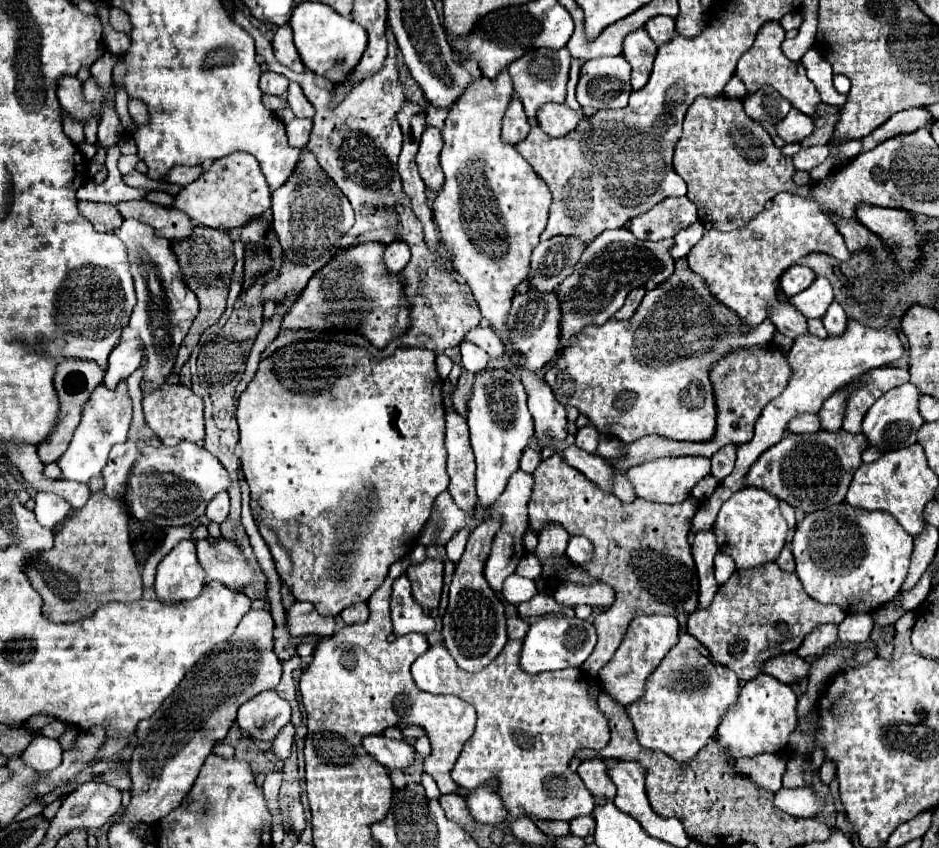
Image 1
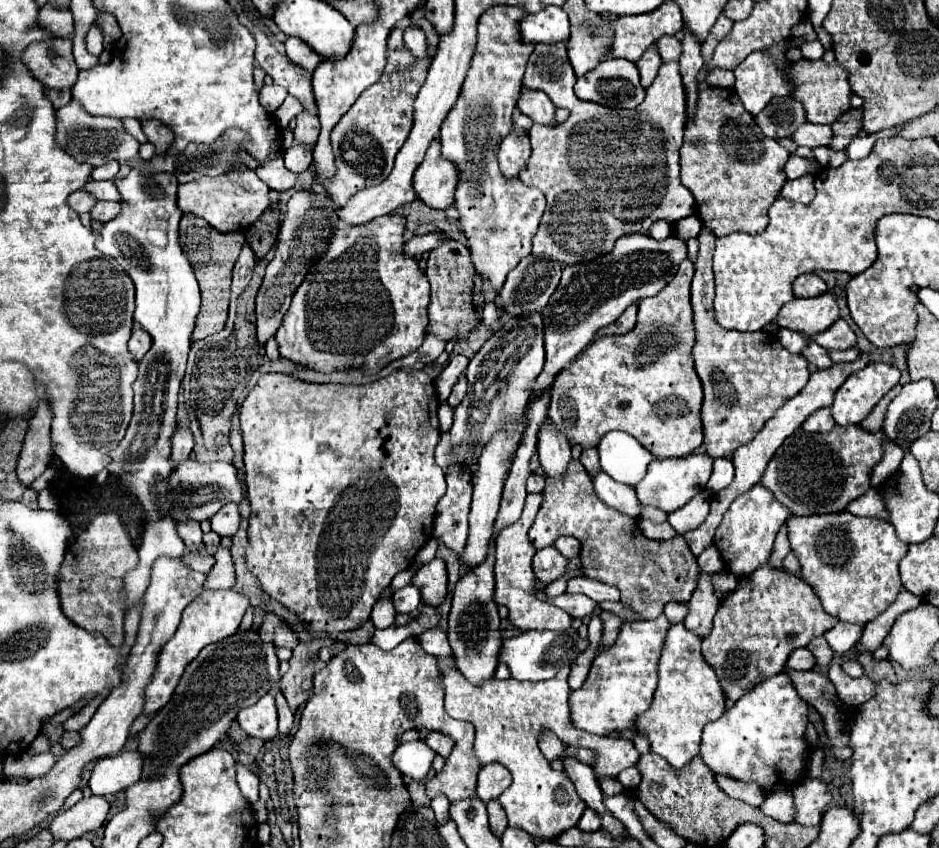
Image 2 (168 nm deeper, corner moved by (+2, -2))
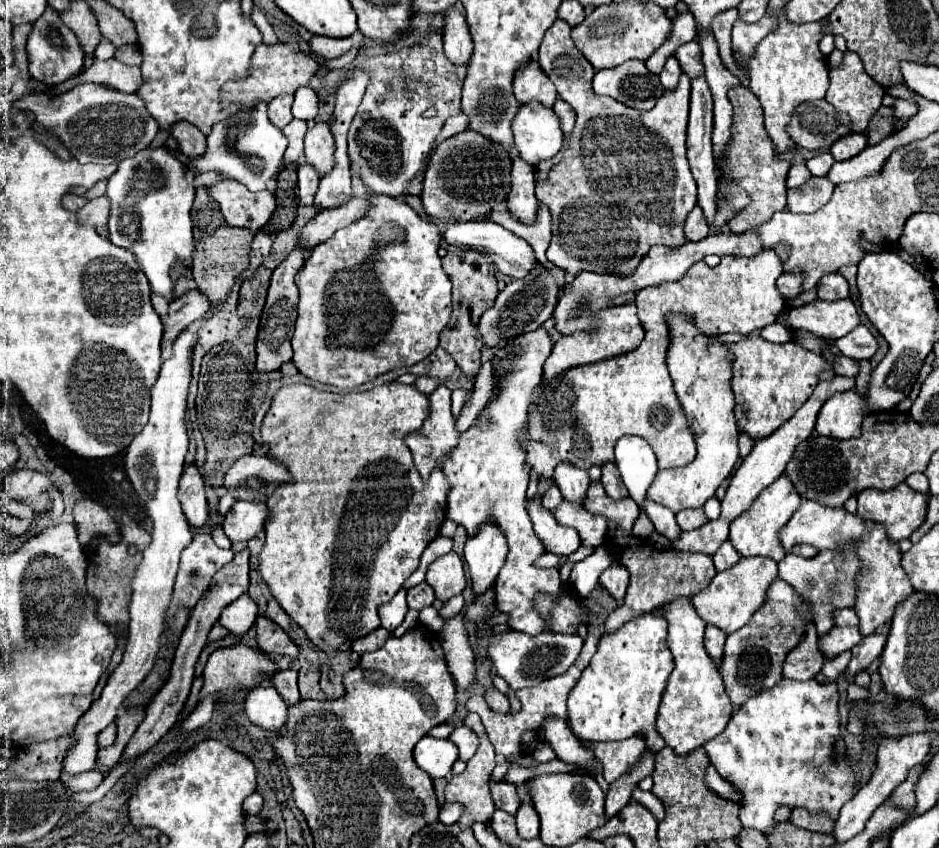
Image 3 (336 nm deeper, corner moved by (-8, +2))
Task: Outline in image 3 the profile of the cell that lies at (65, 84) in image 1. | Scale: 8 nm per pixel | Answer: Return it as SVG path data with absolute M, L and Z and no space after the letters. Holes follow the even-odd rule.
M51 6L33 24L33 30L31 30L29 40L27 40L27 54L29 54L29 72L31 72L31 76L35 80L41 80L47 86L61 84L61 82L77 76L81 66L83 66L83 50L81 50L81 44L79 44L77 36L73 34L73 30L69 30L61 22L61 16Z

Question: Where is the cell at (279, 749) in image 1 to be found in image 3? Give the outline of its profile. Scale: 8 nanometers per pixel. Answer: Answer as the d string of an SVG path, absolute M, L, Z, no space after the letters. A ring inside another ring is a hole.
M283 670L283 672L277 672L275 676L271 676L271 684L275 686L275 690L281 694L281 698L287 702L287 704L297 704L301 700L299 696L299 690L297 690L297 670Z

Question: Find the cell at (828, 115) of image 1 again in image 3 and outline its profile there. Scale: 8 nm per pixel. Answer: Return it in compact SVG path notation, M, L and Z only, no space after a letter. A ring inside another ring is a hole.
M881 106L881 108L875 112L875 116L871 118L869 128L867 128L869 146L873 146L873 144L881 142L883 138L887 138L893 130L895 130L895 114L893 114L893 108Z

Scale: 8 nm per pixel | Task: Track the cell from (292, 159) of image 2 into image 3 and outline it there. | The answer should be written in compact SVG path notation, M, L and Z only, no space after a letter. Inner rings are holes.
M299 164L299 200L305 206L313 206L313 198L317 194L319 176L313 166Z

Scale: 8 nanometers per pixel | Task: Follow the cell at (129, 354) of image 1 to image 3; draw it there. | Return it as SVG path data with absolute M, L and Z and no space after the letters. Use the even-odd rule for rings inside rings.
M197 288L189 290L189 294L181 296L177 302L171 302L167 318L163 318L165 332L163 332L161 350L169 354L169 348L175 342L177 334L195 320L203 318L209 310L211 310L209 298L205 298L205 294L201 294Z

